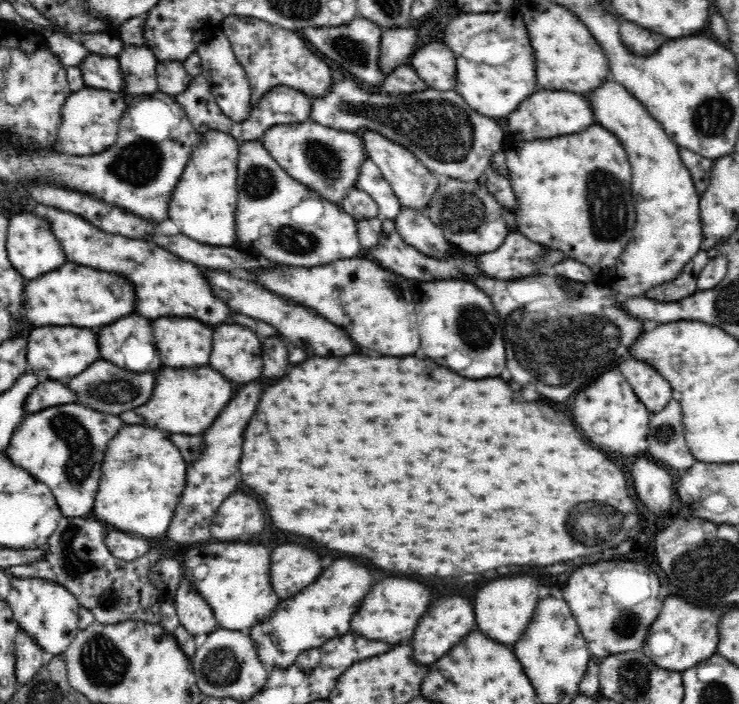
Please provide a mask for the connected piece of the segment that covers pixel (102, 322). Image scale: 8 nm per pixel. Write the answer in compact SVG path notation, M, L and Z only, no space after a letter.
M66 262L56 272L26 282L26 292L24 292L26 322L34 326L50 324L50 326L80 326L80 328L96 328L112 324L118 318L134 312L134 288L130 288L126 296L114 296L114 284L118 284L118 280L114 280L110 272L98 272L96 268L82 268L82 264Z

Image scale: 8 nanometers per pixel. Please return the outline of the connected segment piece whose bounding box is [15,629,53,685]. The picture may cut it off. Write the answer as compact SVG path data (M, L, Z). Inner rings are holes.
M22 629L16 632L15 673L19 685L27 684L42 666L52 660L52 657L44 652Z

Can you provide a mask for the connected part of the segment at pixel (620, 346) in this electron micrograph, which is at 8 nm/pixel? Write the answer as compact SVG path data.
M553 272L542 275L524 276L514 280L498 280L490 277L466 277L483 290L496 308L496 312L506 326L506 366L512 380L520 386L534 384L542 398L552 402L562 402L586 386L590 380L598 378L604 370L614 366L614 360L624 356L633 346L636 336L644 331L644 321L632 318L622 308L616 306L614 292L596 282L578 282Z

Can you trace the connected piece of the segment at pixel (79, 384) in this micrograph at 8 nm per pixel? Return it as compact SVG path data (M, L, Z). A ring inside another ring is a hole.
M98 360L86 368L86 372L80 372L68 382L68 388L76 392L76 404L85 405L86 408L93 408L98 412L119 416L122 412L129 412L134 408L142 406L150 400L152 390L156 384L156 371L146 370L144 372L130 371L127 368L120 368Z

